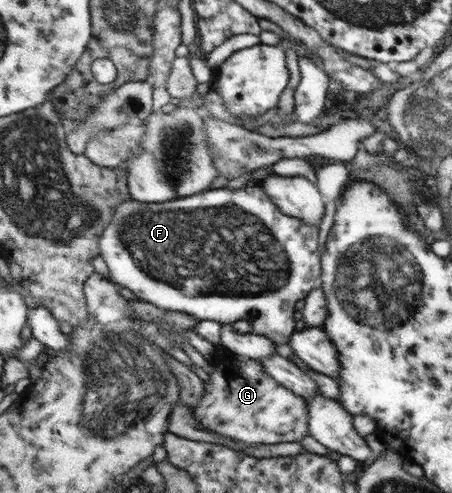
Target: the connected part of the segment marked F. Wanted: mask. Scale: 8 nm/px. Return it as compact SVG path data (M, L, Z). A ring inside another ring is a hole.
M249 183L240 189L210 188L199 194L163 203L125 200L116 207L111 225L107 227L101 237L101 256L110 269L110 280L119 285L120 289L125 287L125 289L131 290L139 301L151 303L158 309L167 312L185 313L194 319L199 319L199 321L216 321L220 324L247 321L251 323L251 333L265 336L279 345L289 342L289 337L285 337L285 335L291 335L291 333L295 335L295 319L293 319L295 305L293 303L297 303L301 299L305 300L311 289L315 287L315 279L321 276L319 259L322 257L319 255L319 241L317 239L319 239L319 225L309 225L295 216L287 215L275 205L260 183ZM183 237L191 237L191 243L181 241Z

